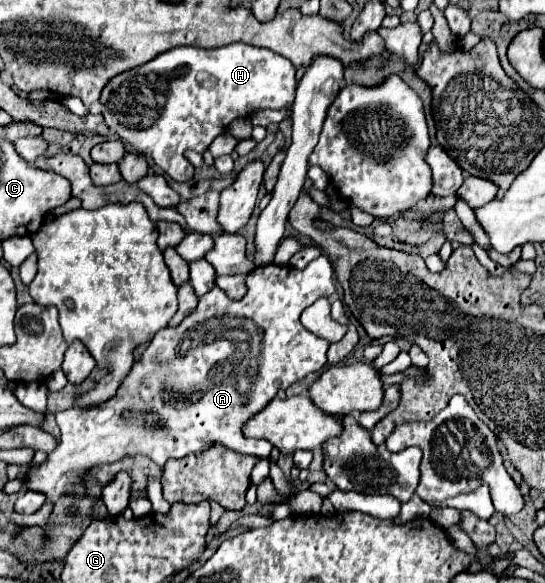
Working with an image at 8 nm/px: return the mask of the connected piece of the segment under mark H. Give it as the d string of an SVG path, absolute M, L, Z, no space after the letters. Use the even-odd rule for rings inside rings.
M232 43L220 49L200 49L200 47L176 47L152 61L124 71L102 89L100 103L106 125L134 149L150 155L154 163L164 169L174 181L182 183L192 179L194 167L184 157L186 149L204 153L210 143L228 129L228 125L238 117L250 117L260 109L284 109L294 103L296 93L296 67L282 55L268 49L252 47L246 43Z

